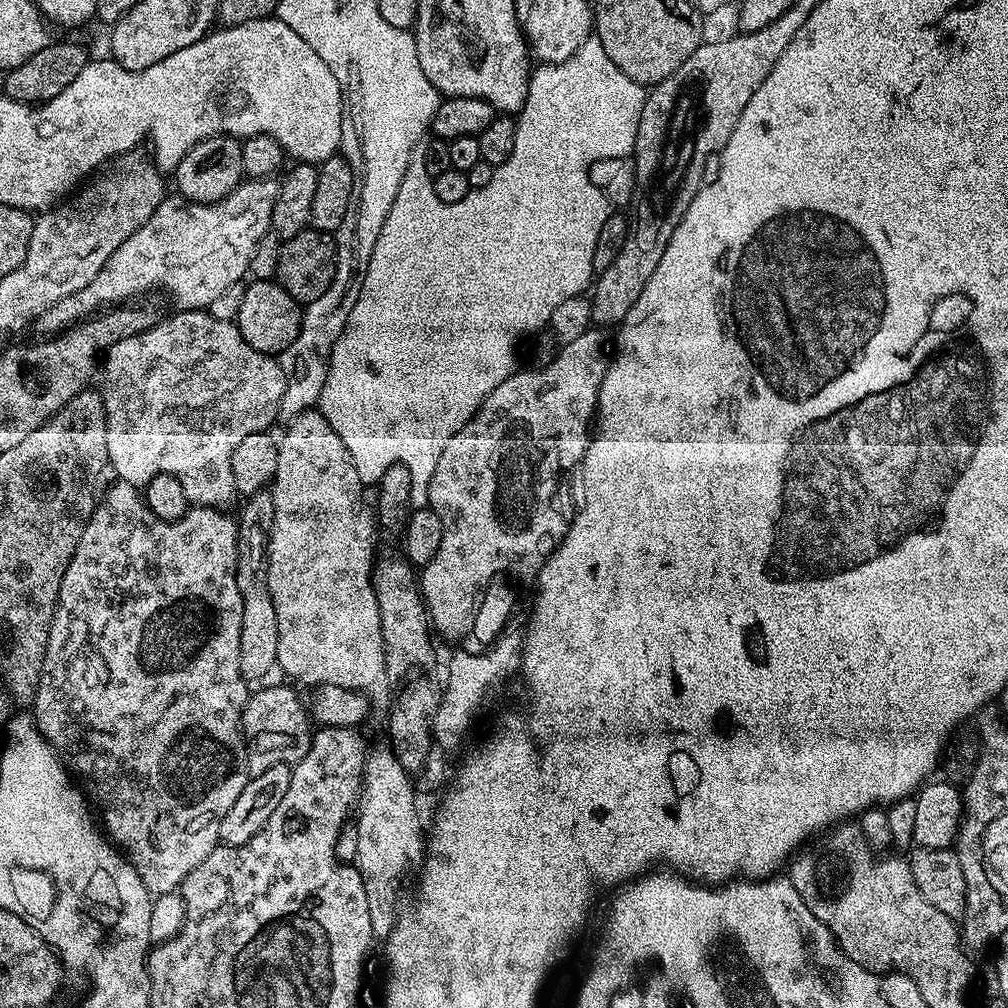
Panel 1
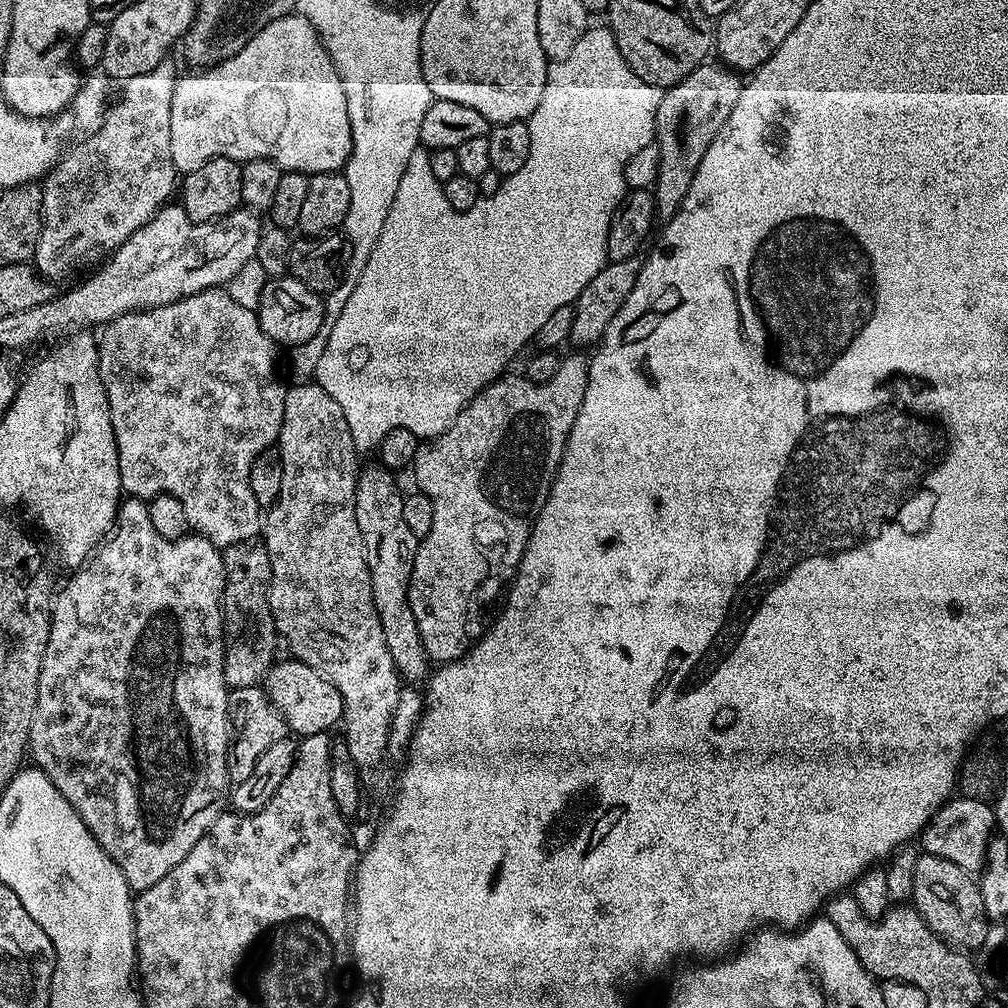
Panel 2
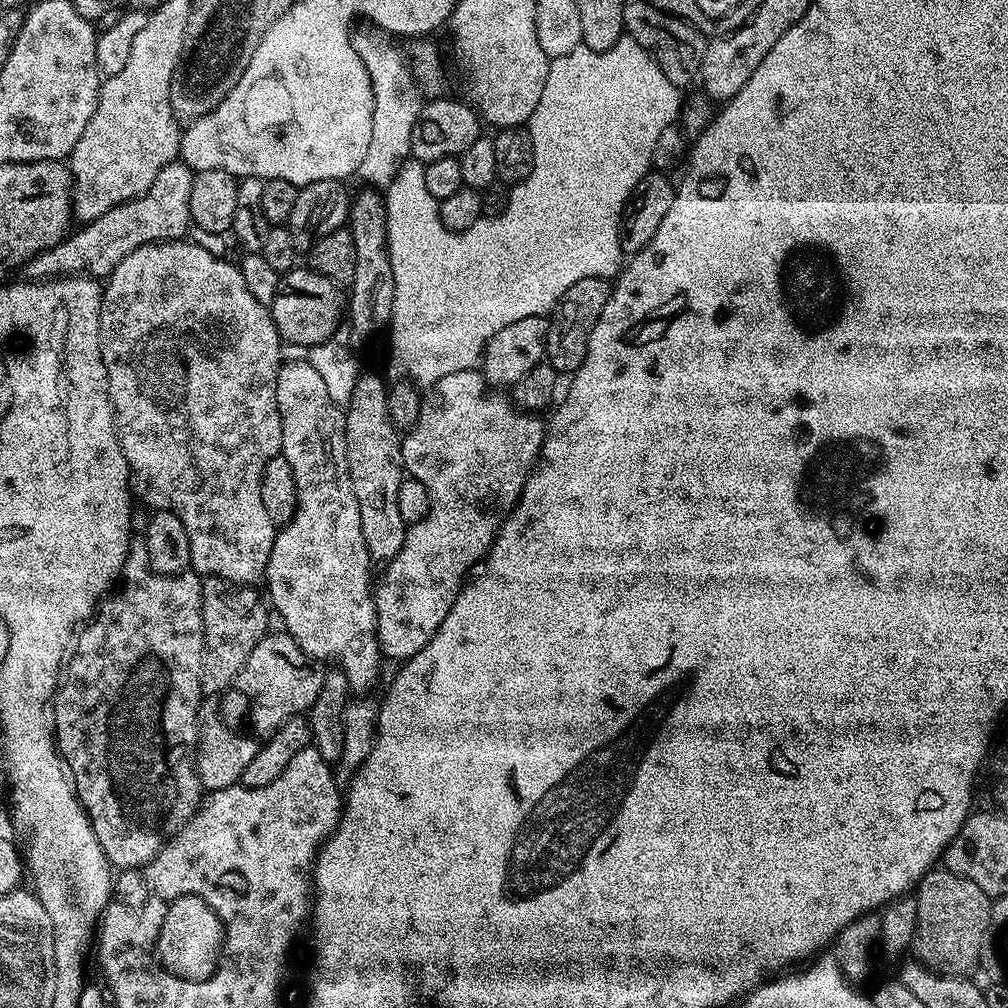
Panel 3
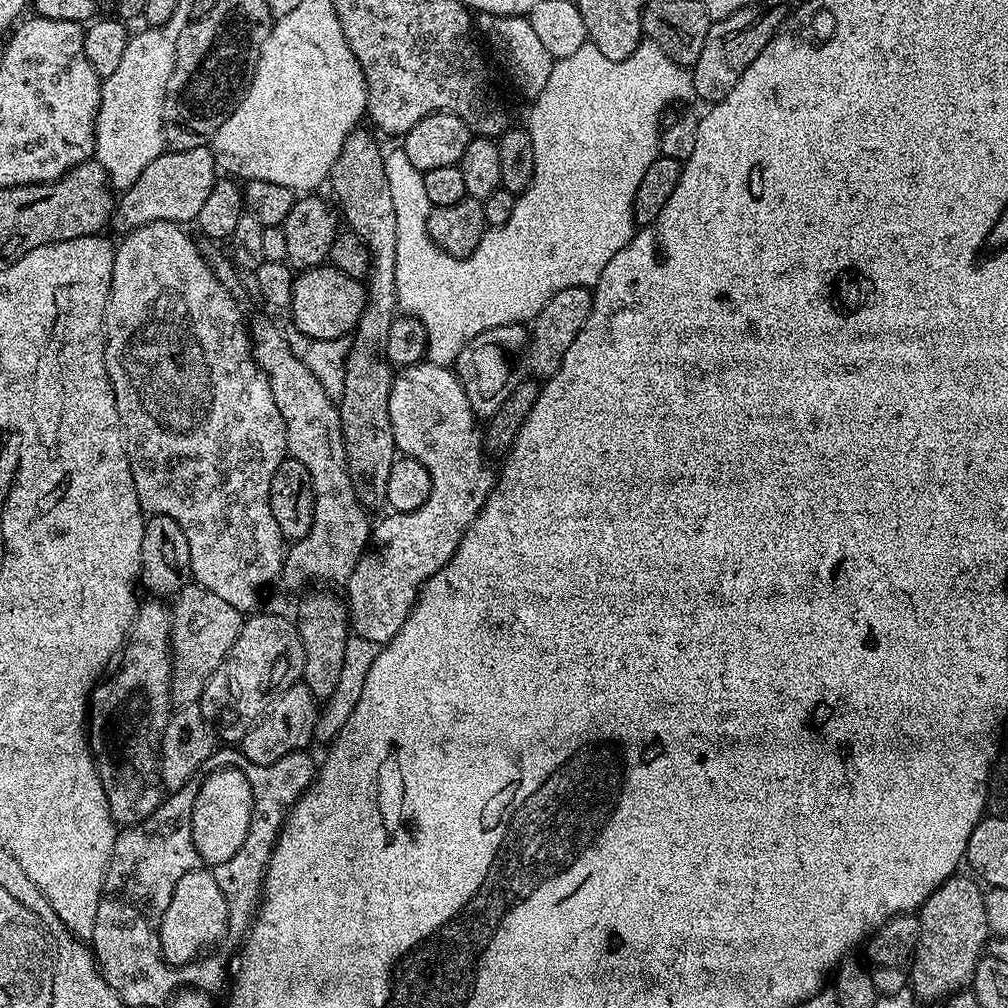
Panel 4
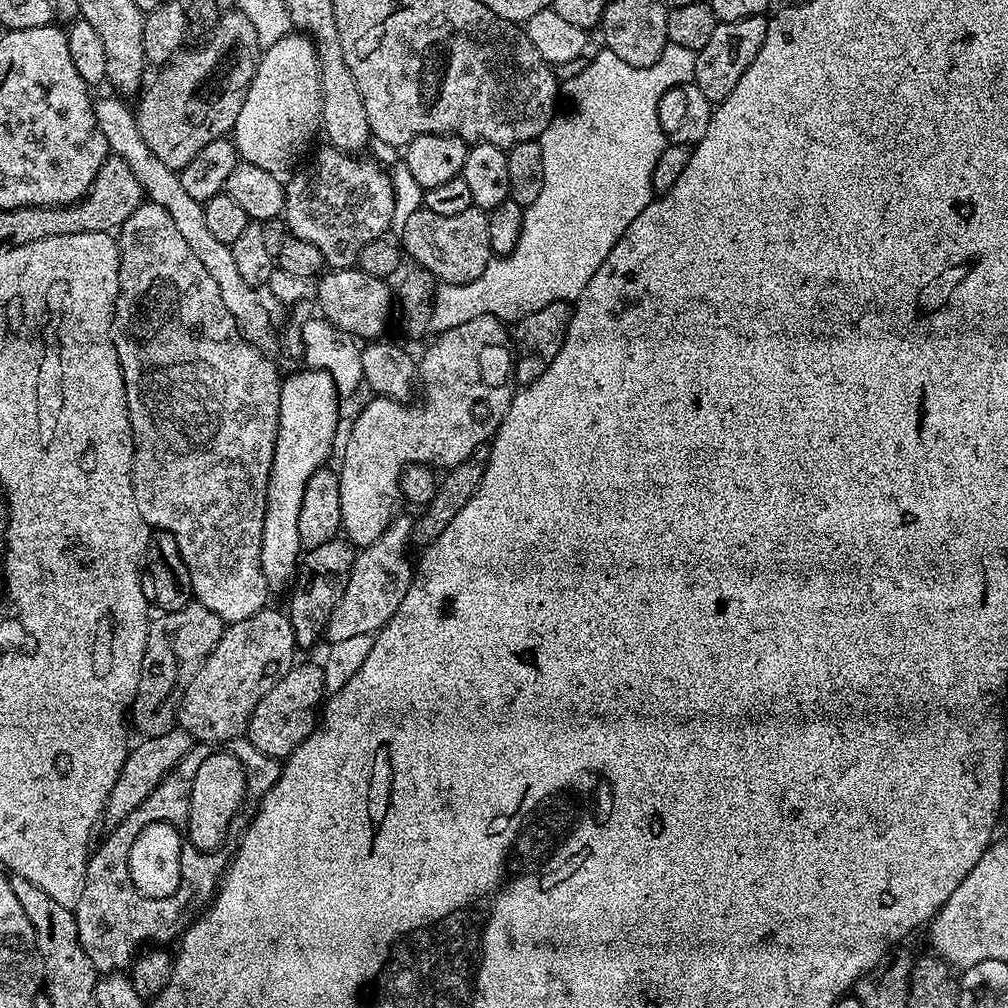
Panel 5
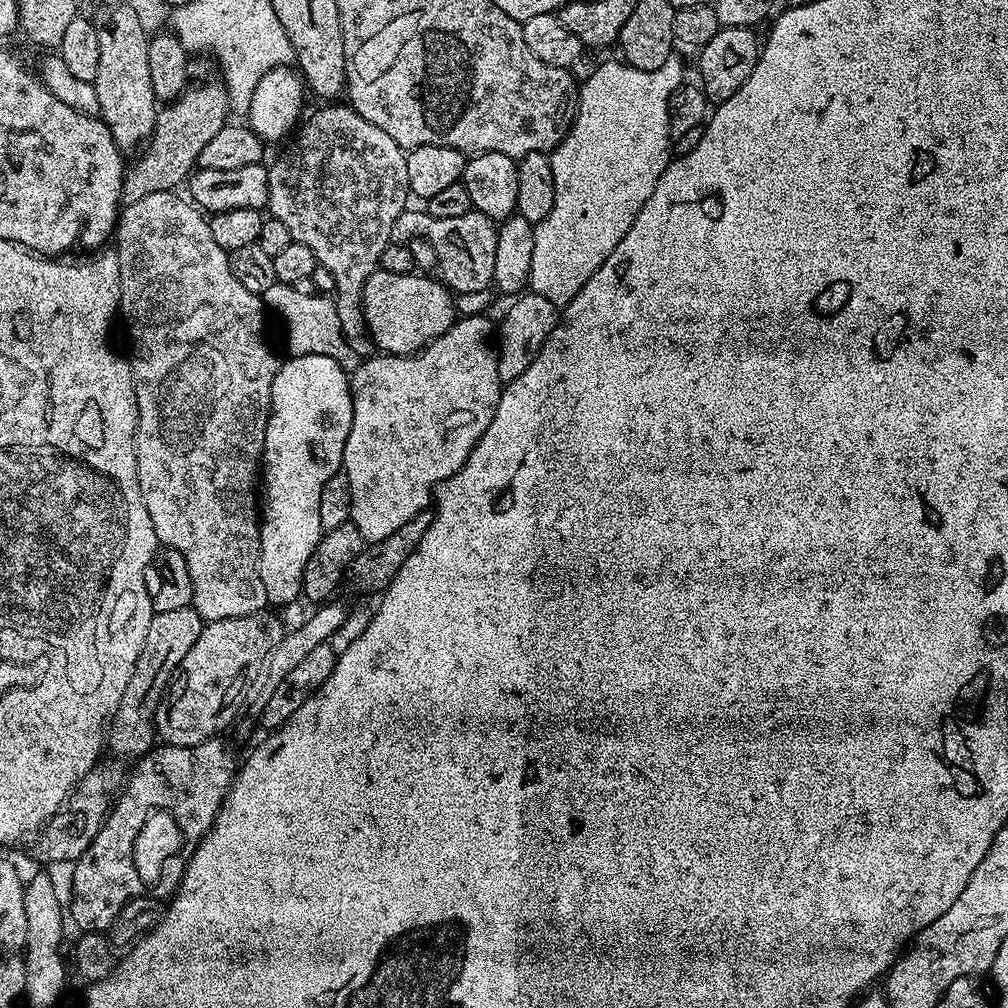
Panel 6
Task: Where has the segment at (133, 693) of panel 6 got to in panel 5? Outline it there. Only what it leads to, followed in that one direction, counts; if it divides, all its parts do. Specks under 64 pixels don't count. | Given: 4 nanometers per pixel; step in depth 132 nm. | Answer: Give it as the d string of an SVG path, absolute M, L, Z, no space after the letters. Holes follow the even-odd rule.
M195 602L157 617L148 625L140 681L130 709L131 727L135 731L137 728L141 737L166 734L166 730L177 727L186 686L190 686L192 676L204 665L214 646L218 646L226 627L214 610L206 610L206 606Z

